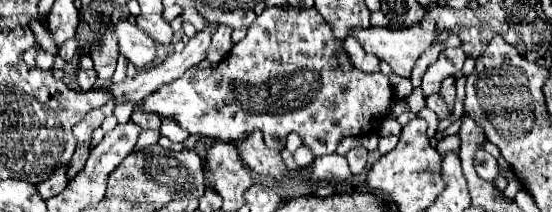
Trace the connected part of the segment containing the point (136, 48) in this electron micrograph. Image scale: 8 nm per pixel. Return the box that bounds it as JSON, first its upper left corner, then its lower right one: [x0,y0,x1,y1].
[107,19,157,69]

